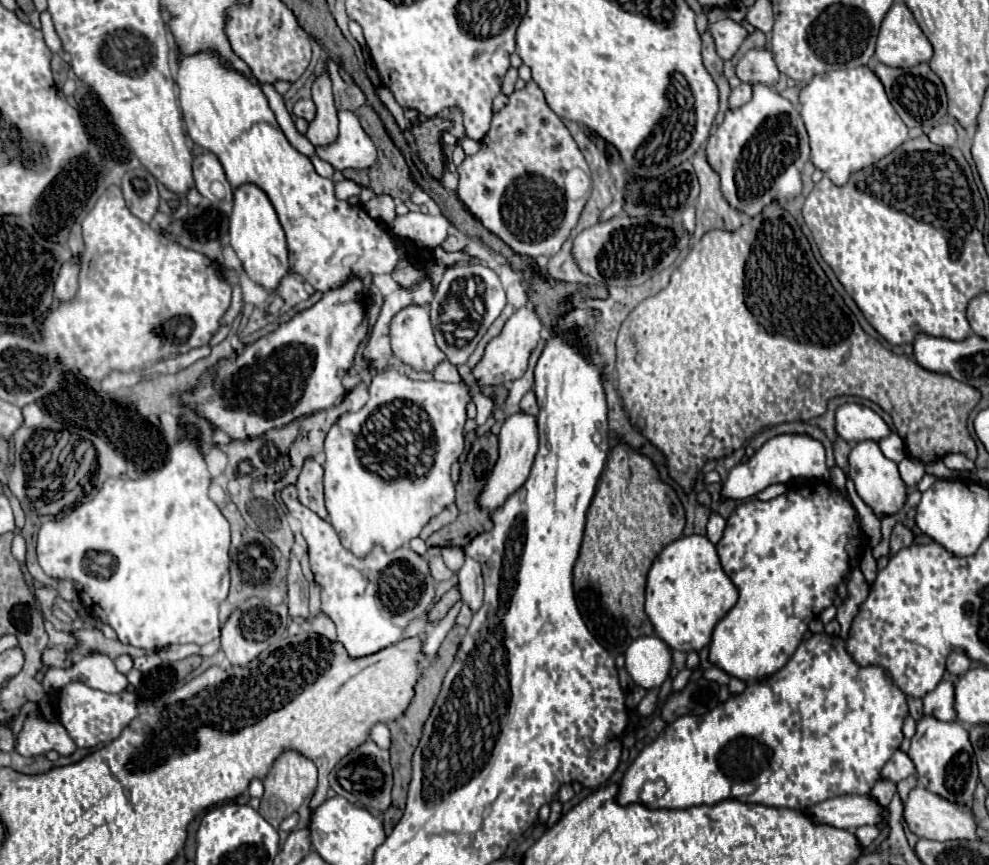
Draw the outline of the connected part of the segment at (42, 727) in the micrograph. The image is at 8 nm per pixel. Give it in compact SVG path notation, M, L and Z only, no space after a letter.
M29 715L17 739L15 751L23 757L39 757L49 751L57 751L61 757L69 757L77 751L77 745L59 723L47 723L37 715Z

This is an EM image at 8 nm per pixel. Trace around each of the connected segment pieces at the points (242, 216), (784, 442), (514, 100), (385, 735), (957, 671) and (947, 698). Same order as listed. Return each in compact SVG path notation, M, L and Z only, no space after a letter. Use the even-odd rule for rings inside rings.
M245 183L235 189L229 235L231 235L231 247L235 249L247 275L253 281L261 283L267 291L273 291L279 285L279 281L289 273L287 241L285 241L283 227L279 223L279 217L273 209L269 197L257 185Z
M779 435L769 439L747 463L739 463L729 471L727 481L723 481L721 501L743 501L755 497L769 485L787 483L789 479L803 477L803 479L819 479L829 481L829 469L825 465L825 449L821 443L807 435Z
M529 81L525 89L515 91L509 103L493 115L491 129L483 137L479 153L465 157L457 167L457 197L485 229L505 241L515 253L533 259L539 255L551 257L577 225L585 205L585 197L573 201L565 195L565 173L575 167L589 171L567 127L547 107L537 83ZM533 177L541 185L537 183L529 189L529 179Z
M377 723L373 725L371 733L369 733L369 739L373 743L377 743L381 749L389 749L389 743L391 743L391 737L389 737L389 729L385 723Z
M953 651L949 657L947 657L947 671L953 673L953 675L963 675L971 665L971 659L965 655L965 653L957 653Z
M943 681L935 687L935 691L923 697L923 713L929 717L937 717L939 721L955 721L953 709L953 683Z

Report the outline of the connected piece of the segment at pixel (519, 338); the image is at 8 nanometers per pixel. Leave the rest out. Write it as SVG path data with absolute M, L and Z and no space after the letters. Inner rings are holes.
M527 305L523 309L517 309L509 317L509 321L505 323L501 335L495 337L487 345L483 359L473 369L473 375L475 375L477 385L479 387L483 387L483 385L505 385L509 381L515 381L517 377L523 377L525 375L525 369L529 365L529 357L535 351L537 343L541 341L541 329L543 329L543 325L541 325L541 321L539 321L533 305Z

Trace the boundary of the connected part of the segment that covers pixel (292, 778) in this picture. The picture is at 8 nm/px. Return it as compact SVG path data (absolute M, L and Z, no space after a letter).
M287 749L275 759L273 767L269 769L269 773L263 779L263 785L265 785L265 795L261 797L259 813L261 813L261 817L265 817L265 821L269 821L277 829L279 823L283 819L287 819L291 813L295 813L301 807L301 803L315 791L317 767L305 755L301 755L293 749Z

